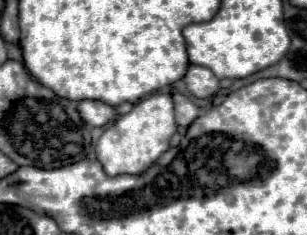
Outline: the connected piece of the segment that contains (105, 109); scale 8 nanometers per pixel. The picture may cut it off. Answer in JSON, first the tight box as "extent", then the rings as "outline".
{"extent":[78,100,118,126],"outline":[[[82,100],[78,104],[78,112],[82,114],[82,120],[90,126],[104,126],[118,116],[114,106],[106,102],[94,102],[94,100]]]}

